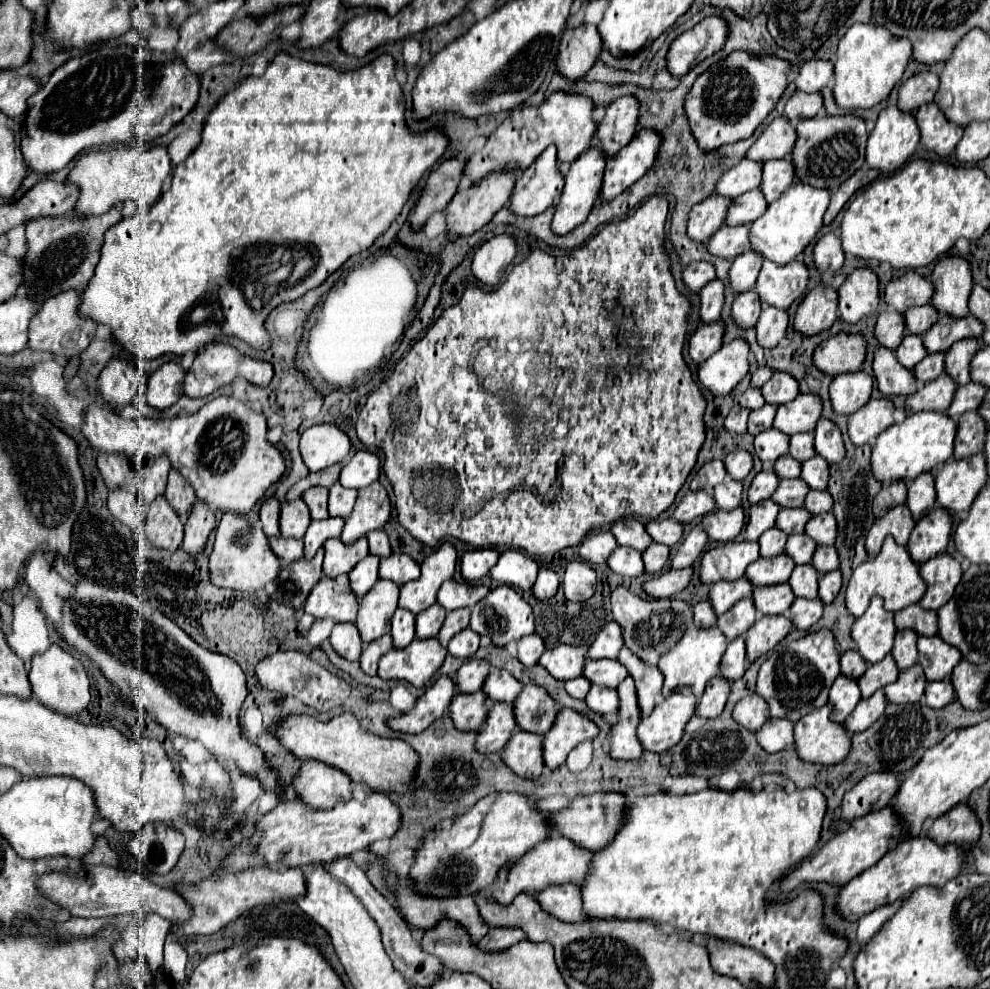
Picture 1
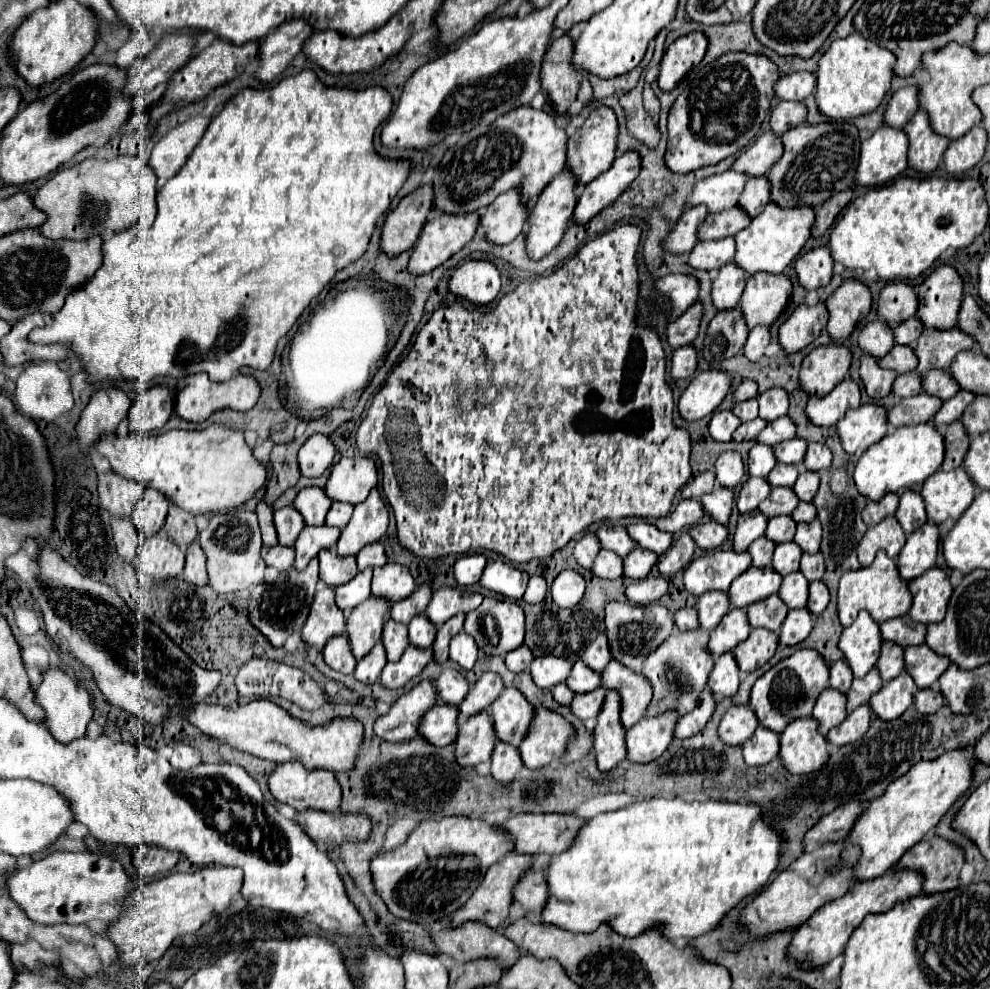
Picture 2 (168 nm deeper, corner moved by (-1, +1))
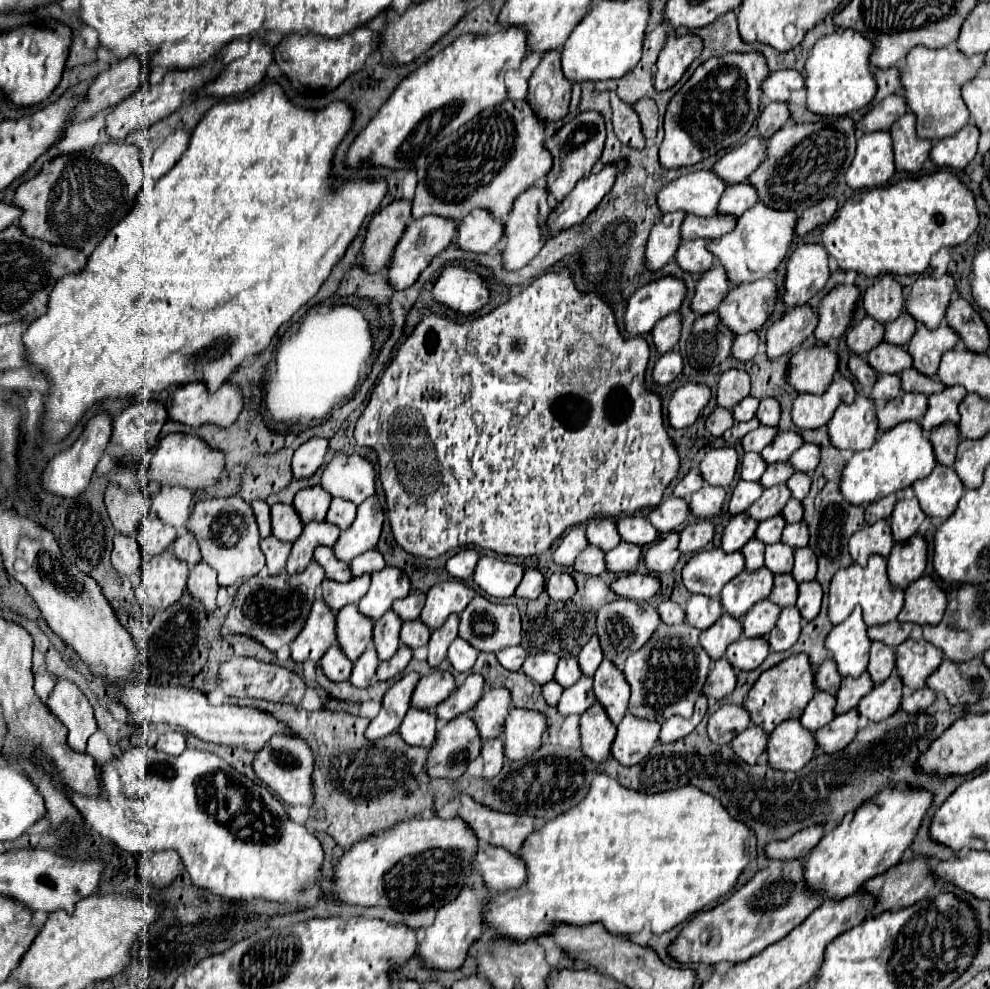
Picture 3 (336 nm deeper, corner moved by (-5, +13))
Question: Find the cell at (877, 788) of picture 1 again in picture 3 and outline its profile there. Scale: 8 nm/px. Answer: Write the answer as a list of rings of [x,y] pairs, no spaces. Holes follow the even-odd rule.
[[[812,824],[804,830],[798,830],[788,840],[774,840],[770,846],[766,846],[766,854],[770,858],[780,858],[780,860],[802,858],[812,852],[812,848],[822,840],[822,836],[824,836],[824,826]]]

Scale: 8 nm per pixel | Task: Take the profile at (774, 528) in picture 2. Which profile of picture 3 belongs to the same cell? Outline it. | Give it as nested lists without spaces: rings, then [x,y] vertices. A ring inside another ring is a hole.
[[[776,514],[776,516],[760,522],[758,532],[756,532],[756,538],[762,540],[762,542],[766,542],[766,544],[774,544],[774,542],[780,540],[784,526],[786,526],[784,516],[782,514]]]

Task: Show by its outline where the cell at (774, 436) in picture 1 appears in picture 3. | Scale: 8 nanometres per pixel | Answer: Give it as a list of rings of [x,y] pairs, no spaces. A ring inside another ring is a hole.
[[[746,452],[742,458],[742,480],[760,480],[766,470],[766,462],[758,452]]]

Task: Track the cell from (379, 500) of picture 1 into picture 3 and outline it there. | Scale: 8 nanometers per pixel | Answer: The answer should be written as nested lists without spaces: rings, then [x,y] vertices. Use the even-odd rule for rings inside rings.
[[[378,494],[368,496],[356,512],[356,520],[340,534],[334,544],[336,558],[350,562],[358,554],[376,548],[384,522],[384,506],[378,500]]]

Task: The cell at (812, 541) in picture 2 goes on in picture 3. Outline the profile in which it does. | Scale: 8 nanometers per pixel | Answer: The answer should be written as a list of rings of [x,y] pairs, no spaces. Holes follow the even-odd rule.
[[[804,520],[796,522],[796,524],[788,524],[784,528],[782,542],[790,544],[794,548],[800,548],[800,546],[808,546],[808,540],[810,540],[810,534],[808,534],[808,524]]]

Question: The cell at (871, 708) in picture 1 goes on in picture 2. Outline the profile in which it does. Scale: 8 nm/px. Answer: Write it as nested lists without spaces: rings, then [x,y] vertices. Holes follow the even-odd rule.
[[[864,704],[864,706],[860,706],[858,710],[850,712],[840,726],[832,728],[832,730],[826,734],[826,740],[828,740],[830,744],[836,744],[836,746],[854,744],[856,740],[860,740],[860,738],[866,734],[866,730],[868,730],[868,726],[870,726],[870,720],[872,720],[872,712],[870,712],[870,708]]]

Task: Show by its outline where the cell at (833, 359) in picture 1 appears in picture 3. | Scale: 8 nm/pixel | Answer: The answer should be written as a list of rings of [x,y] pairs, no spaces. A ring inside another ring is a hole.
[[[816,344],[812,348],[800,348],[792,354],[788,366],[790,386],[798,392],[822,394],[828,390],[838,370],[838,352],[828,344]]]

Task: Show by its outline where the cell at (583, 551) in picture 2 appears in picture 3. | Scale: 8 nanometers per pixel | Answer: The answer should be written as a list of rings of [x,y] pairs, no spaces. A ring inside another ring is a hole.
[[[582,526],[572,528],[572,530],[568,530],[568,532],[562,536],[562,540],[560,540],[560,544],[558,544],[556,552],[554,552],[554,562],[562,564],[562,566],[572,566],[574,560],[580,556],[580,552],[582,552],[586,546],[588,546],[586,530],[584,530]]]

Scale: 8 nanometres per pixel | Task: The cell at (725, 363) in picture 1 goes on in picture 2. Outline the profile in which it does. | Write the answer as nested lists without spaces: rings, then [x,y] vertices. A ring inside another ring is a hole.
[[[718,370],[698,374],[678,400],[678,412],[686,422],[700,420],[716,410],[730,390],[730,376]]]

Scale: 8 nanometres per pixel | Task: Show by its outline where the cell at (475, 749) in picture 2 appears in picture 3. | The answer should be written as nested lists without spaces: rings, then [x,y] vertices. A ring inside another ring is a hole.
[[[470,714],[456,716],[440,728],[436,744],[430,750],[426,768],[432,778],[458,778],[468,762],[480,756],[482,736]]]

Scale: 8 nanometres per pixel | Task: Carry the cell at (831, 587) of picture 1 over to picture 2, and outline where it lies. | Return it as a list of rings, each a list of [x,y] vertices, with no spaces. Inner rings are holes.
[[[816,580],[810,584],[810,596],[808,596],[808,604],[806,608],[810,610],[810,614],[818,616],[826,610],[828,606],[828,600],[830,600],[830,594],[828,594],[828,588],[822,580]]]

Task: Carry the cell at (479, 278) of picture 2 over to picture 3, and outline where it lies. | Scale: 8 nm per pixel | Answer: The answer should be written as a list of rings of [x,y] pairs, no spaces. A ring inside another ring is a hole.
[[[464,266],[444,268],[432,290],[436,302],[460,314],[474,314],[490,302],[490,294],[488,280]]]

